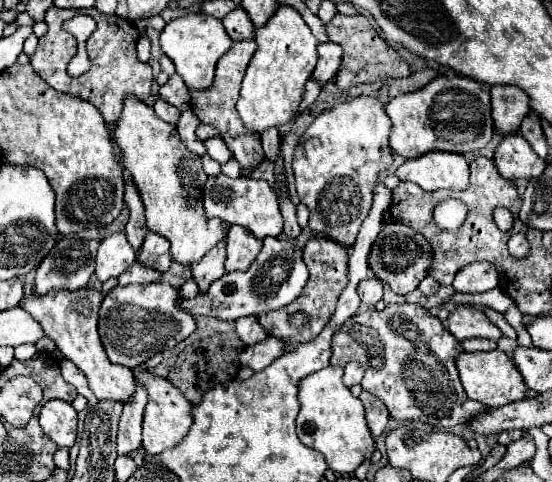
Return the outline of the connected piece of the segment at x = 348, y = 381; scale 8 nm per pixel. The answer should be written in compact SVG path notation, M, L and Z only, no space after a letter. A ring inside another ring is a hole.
M355 361L347 363L347 365L345 365L343 383L345 383L347 387L353 387L353 385L359 385L361 379L363 379L363 367L361 367L359 363L355 363Z

